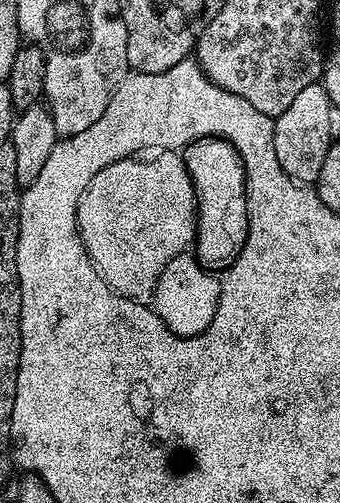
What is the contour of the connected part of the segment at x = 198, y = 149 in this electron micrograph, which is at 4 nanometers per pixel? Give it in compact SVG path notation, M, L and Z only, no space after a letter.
M219 136L189 142L181 151L181 156L198 201L196 257L205 270L225 272L233 265L236 256L240 256L246 244L252 214L248 205L246 170L242 167L242 157L231 142Z

